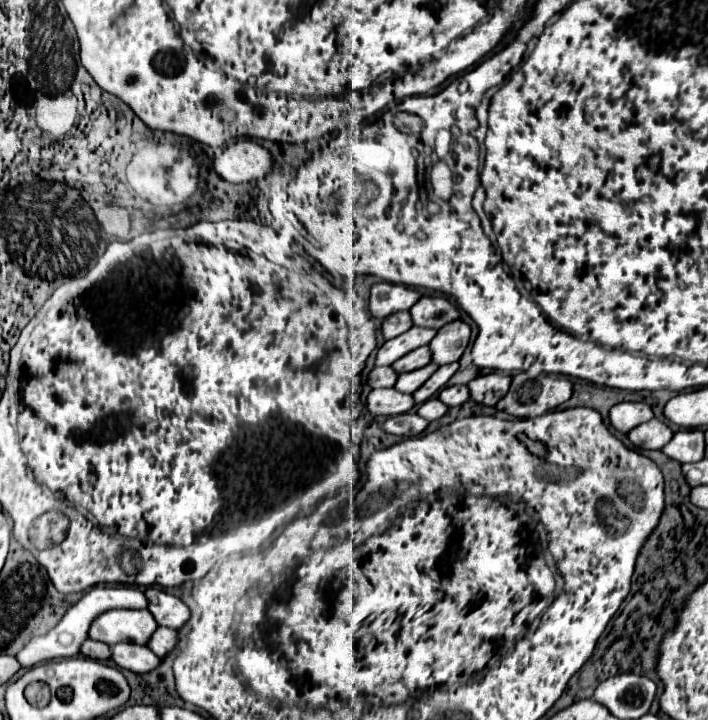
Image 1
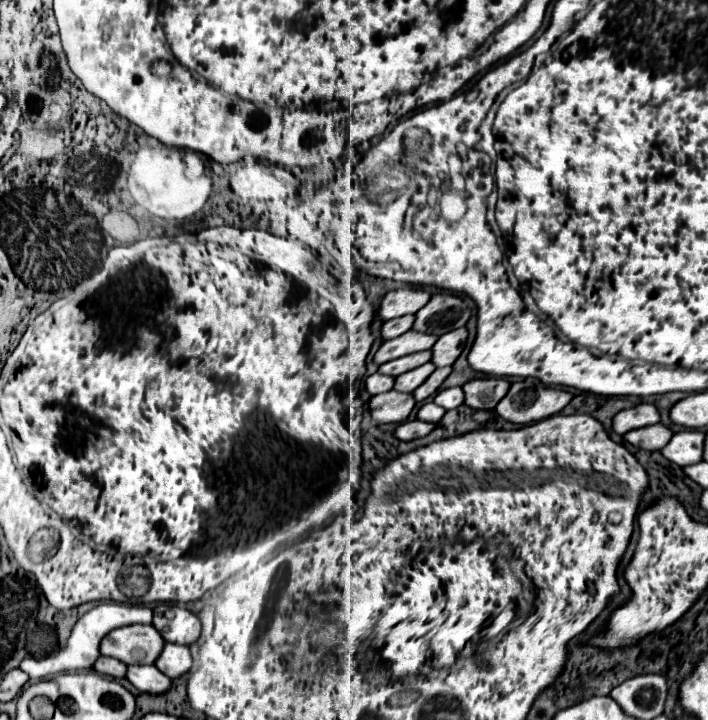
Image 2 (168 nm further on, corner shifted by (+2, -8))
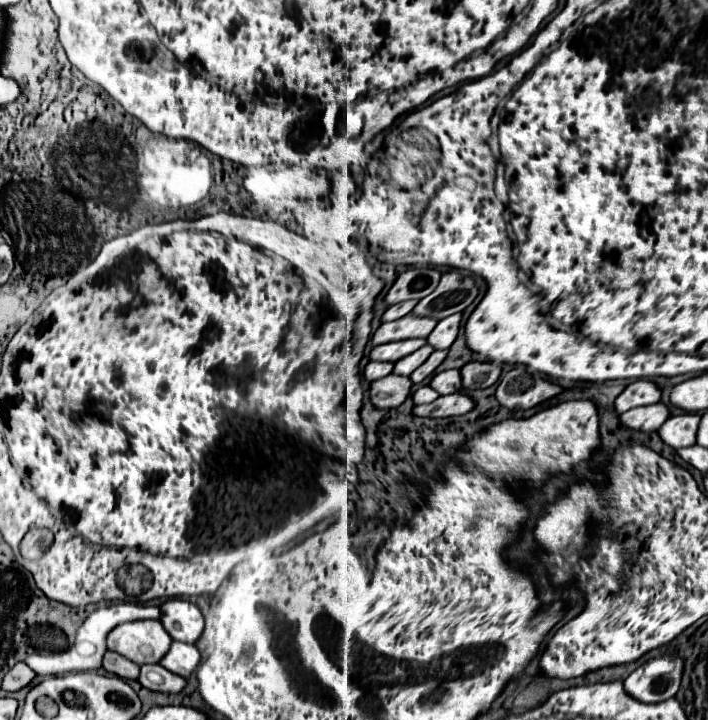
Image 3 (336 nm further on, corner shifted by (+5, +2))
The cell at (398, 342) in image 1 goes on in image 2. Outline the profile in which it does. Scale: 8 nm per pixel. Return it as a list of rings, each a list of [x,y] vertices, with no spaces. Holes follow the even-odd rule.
[[[408,330],[408,332],[404,332],[404,336],[396,336],[396,338],[384,342],[378,348],[378,352],[374,354],[374,362],[380,366],[380,364],[384,364],[388,360],[396,360],[396,358],[406,356],[406,354],[430,350],[436,340],[438,340],[438,336],[416,332],[416,330]]]

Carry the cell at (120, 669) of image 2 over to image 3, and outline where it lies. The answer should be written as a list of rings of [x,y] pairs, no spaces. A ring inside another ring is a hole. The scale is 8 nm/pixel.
[[[107,652],[103,656],[103,668],[115,676],[121,676],[121,678],[131,678],[131,680],[137,680],[137,670],[139,666],[133,664],[131,660],[123,658],[121,654],[117,652]]]

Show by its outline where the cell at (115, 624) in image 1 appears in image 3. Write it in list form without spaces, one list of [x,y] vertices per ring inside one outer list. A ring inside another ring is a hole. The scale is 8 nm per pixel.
[[[135,620],[113,628],[107,636],[107,648],[129,658],[135,664],[159,662],[173,640],[165,634],[159,620]]]

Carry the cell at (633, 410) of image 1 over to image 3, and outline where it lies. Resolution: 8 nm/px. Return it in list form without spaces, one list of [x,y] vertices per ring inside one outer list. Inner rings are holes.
[[[649,380],[633,382],[617,396],[615,410],[617,410],[617,414],[623,414],[623,412],[639,408],[639,406],[657,404],[659,400],[661,400],[661,390],[653,382],[649,382]]]

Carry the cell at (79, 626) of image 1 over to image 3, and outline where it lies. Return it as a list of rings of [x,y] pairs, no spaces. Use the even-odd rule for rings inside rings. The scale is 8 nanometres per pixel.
[[[121,602],[121,604],[105,604],[99,606],[95,612],[91,612],[85,622],[79,626],[77,636],[75,636],[75,644],[63,652],[36,652],[30,650],[25,658],[25,664],[39,676],[49,676],[49,674],[65,674],[65,672],[85,672],[85,670],[99,670],[101,668],[101,658],[107,652],[105,646],[105,638],[109,634],[109,630],[113,630],[115,626],[119,626],[121,622],[131,622],[131,620],[147,620],[153,618],[157,620],[161,616],[157,606],[141,606],[141,604],[133,604],[133,602]]]

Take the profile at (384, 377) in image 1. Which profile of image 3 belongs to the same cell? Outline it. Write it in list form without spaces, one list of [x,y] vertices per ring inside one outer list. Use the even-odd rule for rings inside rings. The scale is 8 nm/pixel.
[[[369,362],[369,364],[365,366],[365,370],[363,370],[363,376],[365,376],[365,380],[375,382],[375,380],[379,380],[379,378],[389,376],[391,370],[393,370],[393,364],[389,364],[389,362]]]

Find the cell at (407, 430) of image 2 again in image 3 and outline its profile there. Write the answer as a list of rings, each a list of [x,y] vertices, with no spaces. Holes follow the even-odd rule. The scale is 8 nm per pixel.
[[[451,394],[451,396],[439,396],[431,404],[415,406],[413,414],[421,418],[445,418],[445,416],[459,416],[467,414],[473,408],[473,400],[463,394]]]

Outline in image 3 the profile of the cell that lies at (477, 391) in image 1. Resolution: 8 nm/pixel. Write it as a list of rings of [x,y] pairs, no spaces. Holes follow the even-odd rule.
[[[469,362],[461,368],[465,390],[485,390],[491,388],[501,376],[501,368],[493,362]]]

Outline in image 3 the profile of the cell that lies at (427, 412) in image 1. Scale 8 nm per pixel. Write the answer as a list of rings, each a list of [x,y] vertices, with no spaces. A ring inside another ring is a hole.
[[[421,386],[415,394],[413,394],[413,402],[415,404],[429,404],[429,402],[433,402],[433,400],[437,400],[439,398],[439,394],[431,388],[431,386]]]

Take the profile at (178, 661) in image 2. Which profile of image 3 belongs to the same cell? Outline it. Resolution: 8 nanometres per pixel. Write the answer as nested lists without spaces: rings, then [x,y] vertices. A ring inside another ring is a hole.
[[[175,640],[159,664],[171,670],[173,674],[187,678],[199,664],[199,650],[195,648],[195,644],[185,644]]]

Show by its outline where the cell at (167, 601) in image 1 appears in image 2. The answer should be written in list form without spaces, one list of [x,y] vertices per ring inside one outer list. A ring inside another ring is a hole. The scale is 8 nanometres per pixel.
[[[162,602],[154,608],[154,628],[162,634],[166,642],[190,646],[198,640],[202,624],[198,616],[190,610],[178,604]]]

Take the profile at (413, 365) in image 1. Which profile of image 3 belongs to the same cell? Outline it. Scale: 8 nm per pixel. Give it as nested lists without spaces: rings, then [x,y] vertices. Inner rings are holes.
[[[413,338],[413,340],[401,340],[401,342],[389,342],[385,346],[375,346],[371,350],[371,360],[379,360],[379,362],[397,362],[409,354],[413,354],[415,350],[419,350],[421,346],[425,346],[427,340],[423,338]]]

